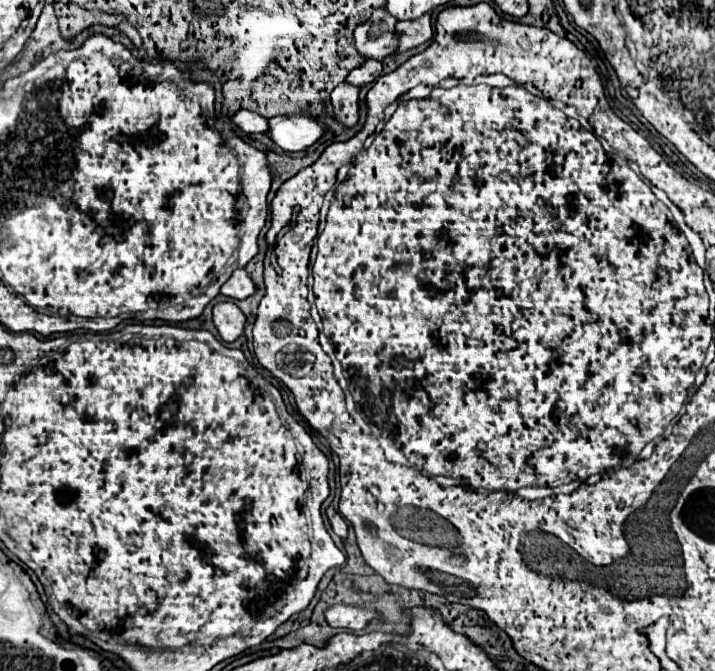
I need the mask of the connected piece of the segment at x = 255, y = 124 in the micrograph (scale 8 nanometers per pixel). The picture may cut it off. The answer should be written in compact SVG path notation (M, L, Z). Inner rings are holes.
M240 109L236 115L234 115L234 123L244 131L244 133L266 133L268 131L268 119L258 115L258 113L252 113L252 111L246 111L246 109Z

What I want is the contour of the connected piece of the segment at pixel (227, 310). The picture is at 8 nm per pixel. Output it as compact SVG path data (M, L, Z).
M226 301L226 303L218 303L214 307L214 325L216 325L222 341L232 343L244 333L246 317L232 301Z

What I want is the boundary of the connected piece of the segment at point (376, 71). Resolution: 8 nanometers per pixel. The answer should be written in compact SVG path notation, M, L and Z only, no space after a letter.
M368 59L362 67L354 69L354 71L348 75L346 83L362 87L362 85L368 85L368 83L376 81L376 79L380 77L380 73L382 73L382 63L376 61L376 59Z

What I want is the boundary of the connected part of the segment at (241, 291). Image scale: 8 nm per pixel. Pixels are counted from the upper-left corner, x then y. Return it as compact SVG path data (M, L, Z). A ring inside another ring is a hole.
M236 269L232 277L222 285L220 293L232 301L242 301L254 293L254 283L244 269Z

